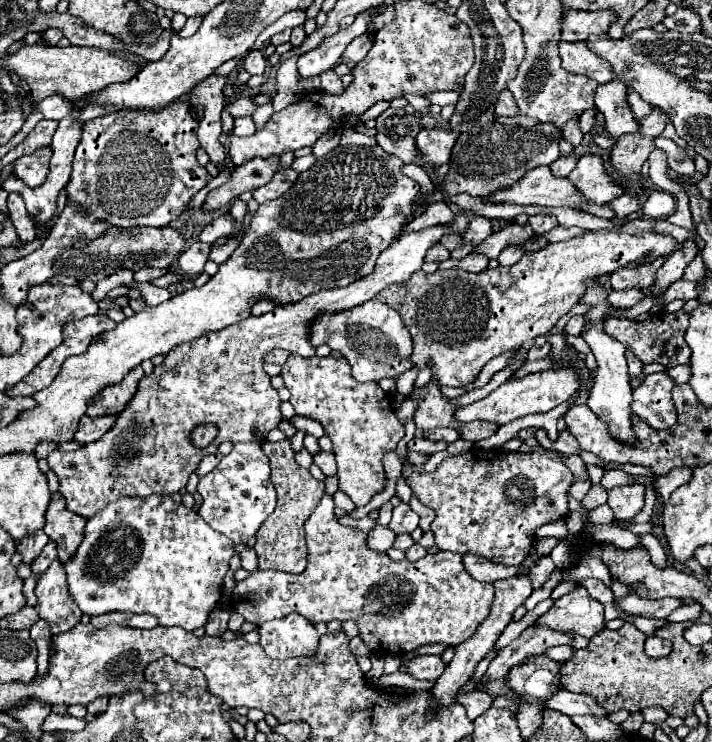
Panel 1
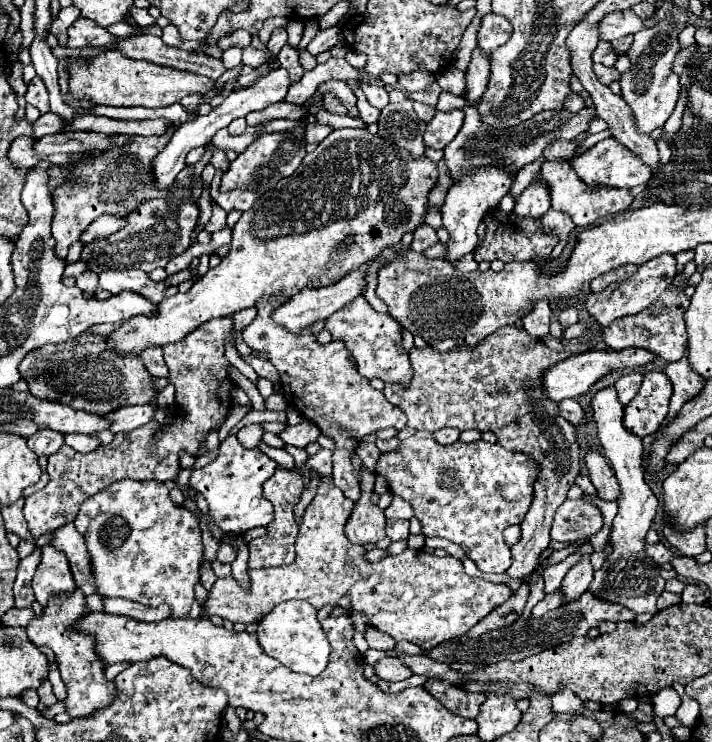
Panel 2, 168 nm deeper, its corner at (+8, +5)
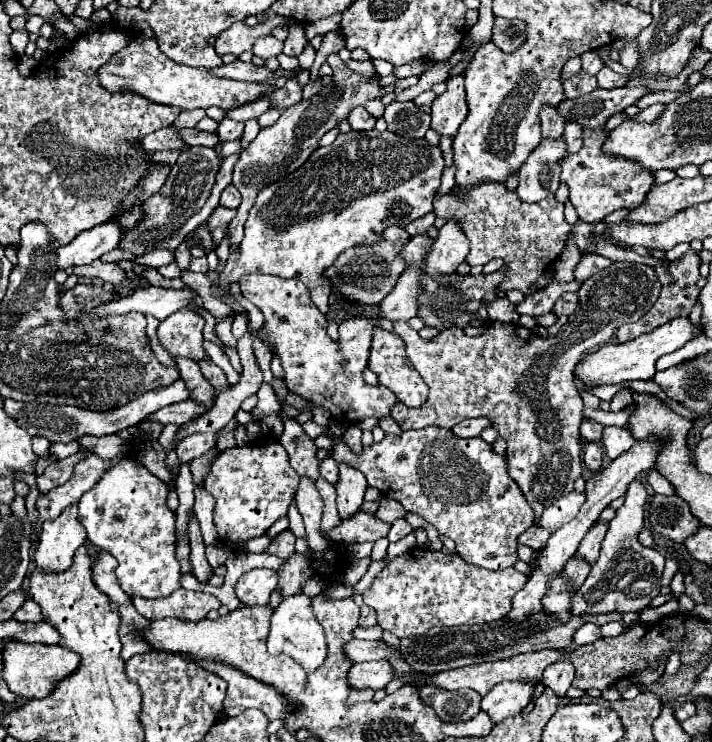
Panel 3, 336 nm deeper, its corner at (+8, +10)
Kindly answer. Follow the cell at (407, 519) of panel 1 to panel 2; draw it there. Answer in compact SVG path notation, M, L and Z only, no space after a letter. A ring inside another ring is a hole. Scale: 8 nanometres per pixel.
M390 519L386 523L386 535L392 539L392 541L400 541L400 539L408 539L408 521L402 521L402 519Z

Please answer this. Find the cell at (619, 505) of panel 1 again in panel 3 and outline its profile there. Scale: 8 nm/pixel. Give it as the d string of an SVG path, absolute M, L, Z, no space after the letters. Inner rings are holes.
M588 444L584 448L584 464L588 470L592 470L594 474L598 474L602 470L602 462L604 462L604 448L600 444Z

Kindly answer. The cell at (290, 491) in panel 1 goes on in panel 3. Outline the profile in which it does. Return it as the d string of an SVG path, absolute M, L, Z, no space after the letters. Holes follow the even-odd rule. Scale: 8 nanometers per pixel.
M284 530L272 538L270 546L266 548L266 554L278 556L278 558L288 558L294 552L294 540L296 540L296 536L292 534L292 530Z

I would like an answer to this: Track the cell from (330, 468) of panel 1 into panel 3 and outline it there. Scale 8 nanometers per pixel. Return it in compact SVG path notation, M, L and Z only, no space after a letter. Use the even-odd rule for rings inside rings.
M332 456L320 460L320 476L324 480L328 480L330 484L336 484L336 480L338 480L338 462Z

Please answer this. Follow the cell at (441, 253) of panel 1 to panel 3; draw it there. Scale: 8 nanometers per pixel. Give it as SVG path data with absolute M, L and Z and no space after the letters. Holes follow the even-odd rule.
M430 212L430 214L422 216L420 220L416 220L416 222L410 222L410 224L406 226L406 232L408 232L410 236L426 234L426 230L428 230L428 228L434 224L434 220L436 220L436 214L434 214L434 212Z

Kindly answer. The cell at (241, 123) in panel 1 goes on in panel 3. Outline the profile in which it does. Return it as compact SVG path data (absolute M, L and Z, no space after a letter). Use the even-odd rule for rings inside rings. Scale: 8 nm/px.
M224 118L216 130L216 134L220 136L220 142L228 142L228 140L238 140L244 134L244 124Z

